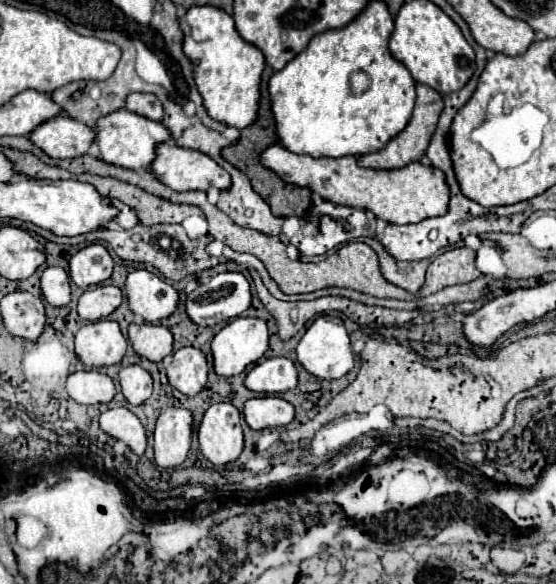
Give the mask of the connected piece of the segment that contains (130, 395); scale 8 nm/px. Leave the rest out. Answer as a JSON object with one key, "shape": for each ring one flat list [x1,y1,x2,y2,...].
{"shape":[[139,364,123,366,119,370,119,384,121,384,123,396,133,406,143,404,153,392,153,378,151,378,151,374,147,370,143,370]]}

